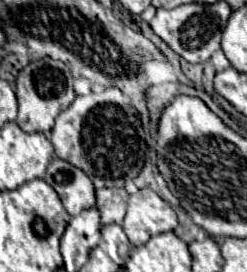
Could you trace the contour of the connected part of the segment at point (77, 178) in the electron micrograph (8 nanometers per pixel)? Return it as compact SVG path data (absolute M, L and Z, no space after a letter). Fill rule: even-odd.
M54 158L48 166L44 180L58 192L70 216L76 216L96 204L96 190L92 180L70 162Z

